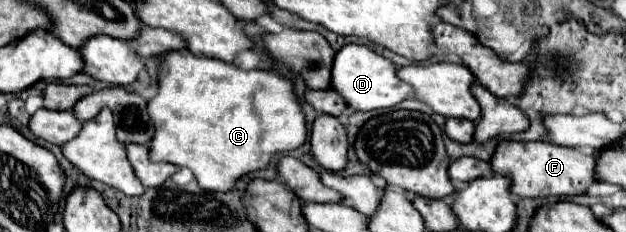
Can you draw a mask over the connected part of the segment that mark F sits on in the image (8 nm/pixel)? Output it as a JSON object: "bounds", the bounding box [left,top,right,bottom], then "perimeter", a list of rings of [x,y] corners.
{"bounds":[491,141,595,197],"perimeter":[[[501,141],[491,159],[493,171],[507,171],[511,177],[511,193],[517,197],[571,197],[587,193],[595,179],[595,155],[581,153],[573,147],[559,147],[549,141]]]}

